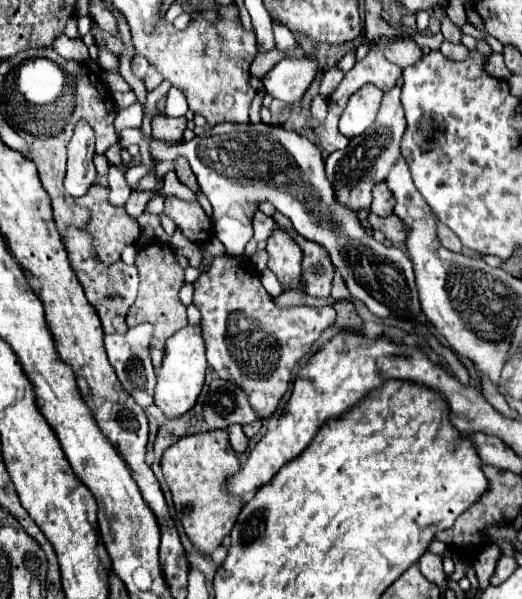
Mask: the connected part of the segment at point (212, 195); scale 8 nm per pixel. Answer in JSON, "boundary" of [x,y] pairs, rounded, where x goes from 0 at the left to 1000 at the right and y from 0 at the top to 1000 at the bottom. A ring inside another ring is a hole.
{"boundary":[[[423,205],[393,212],[389,225],[339,242],[274,229],[270,215],[236,215],[232,242],[266,242],[270,249],[270,269],[239,289],[247,312],[259,312],[270,295],[278,295],[305,270],[335,267],[343,259],[362,265],[385,319],[408,342],[408,386],[431,411],[435,426],[466,427],[485,392],[485,359],[504,336],[515,336],[534,356],[557,366],[561,382],[573,392],[611,406],[630,422],[634,439],[642,452],[653,456],[669,489],[695,503],[715,526],[734,533],[791,533],[807,523],[791,446],[780,422],[764,412],[741,412],[718,402],[688,372],[684,356],[646,339],[638,309],[623,295],[615,252],[588,229],[577,229],[565,219],[550,219],[534,209]],[[489,229],[508,229],[508,299],[492,299],[489,285],[481,285],[473,272],[485,269],[489,275],[492,265],[504,262]]]}

